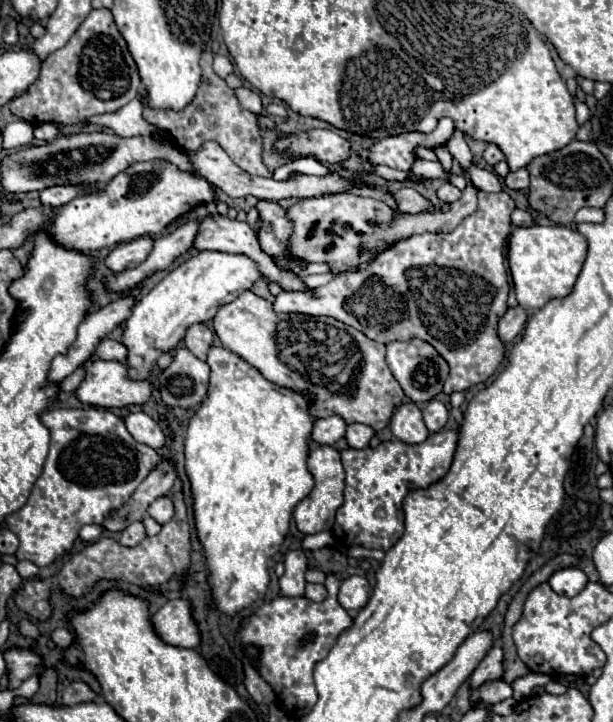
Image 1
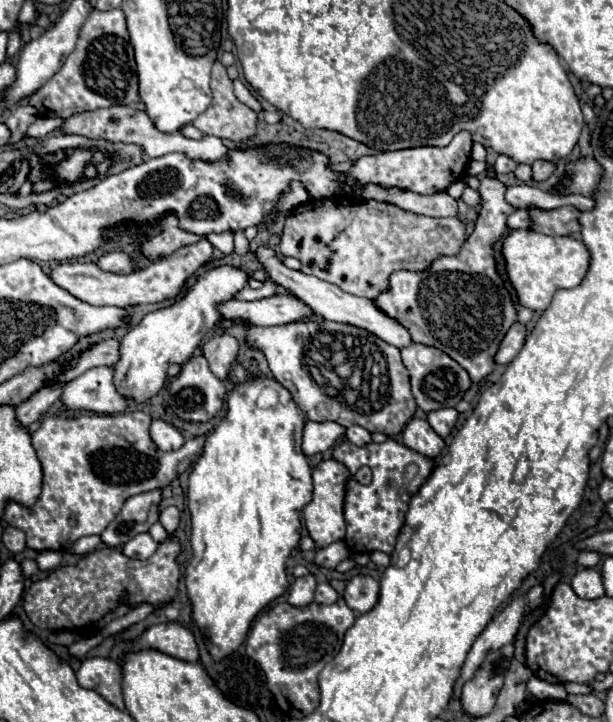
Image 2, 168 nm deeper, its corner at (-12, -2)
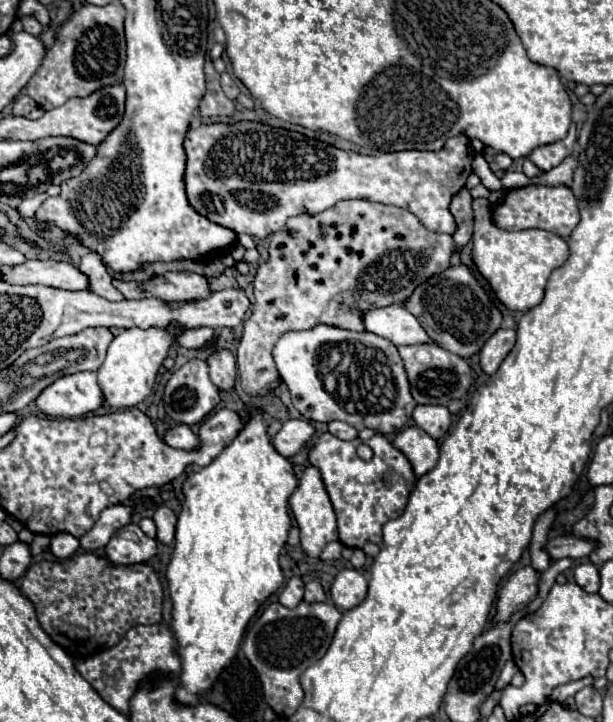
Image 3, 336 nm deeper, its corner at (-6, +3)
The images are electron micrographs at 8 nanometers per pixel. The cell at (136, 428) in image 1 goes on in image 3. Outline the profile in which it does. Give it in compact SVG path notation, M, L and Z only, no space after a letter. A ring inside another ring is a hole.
M176 425L164 433L164 443L176 449L194 449L198 447L198 437L192 433L188 425Z

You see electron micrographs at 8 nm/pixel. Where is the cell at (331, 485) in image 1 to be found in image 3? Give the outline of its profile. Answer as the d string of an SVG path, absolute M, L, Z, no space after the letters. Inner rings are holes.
M308 465L298 481L298 489L290 495L290 509L294 513L294 519L300 527L300 545L310 557L318 557L320 551L328 541L338 539L338 527L336 527L336 513L330 503L330 497L326 495L326 487L322 483L320 471L314 465Z

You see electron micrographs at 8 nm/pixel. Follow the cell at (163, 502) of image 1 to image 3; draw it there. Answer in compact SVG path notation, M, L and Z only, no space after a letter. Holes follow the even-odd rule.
M160 505L152 519L158 527L158 537L156 539L162 541L162 543L172 543L174 541L174 531L176 531L176 515L168 507Z

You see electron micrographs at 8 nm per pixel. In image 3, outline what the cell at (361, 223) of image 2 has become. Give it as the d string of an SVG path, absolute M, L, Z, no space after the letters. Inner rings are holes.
M338 201L334 207L322 211L322 215L294 215L288 219L286 223L286 231L276 231L270 239L270 259L260 263L258 265L258 271L256 271L256 277L254 277L254 311L252 311L252 317L244 323L244 335L242 335L242 341L240 341L240 347L238 347L238 353L236 353L236 363L238 363L238 371L240 371L240 377L242 377L242 389L250 395L264 395L268 393L272 387L276 387L276 383L280 381L280 375L278 375L278 369L274 365L274 359L272 359L272 347L274 343L280 339L280 335L284 331L300 331L300 329L312 329L314 325L318 323L326 323L326 325L336 325L336 327L344 327L344 329L352 329L352 331L364 331L364 325L360 321L362 313L370 307L384 307L384 305L394 305L394 303L402 303L412 291L416 285L420 285L422 281L426 281L428 277L432 277L434 273L442 273L448 265L450 265L450 255L454 251L454 239L452 235L448 233L434 233L426 227L422 227L420 219L402 209L402 207L394 207L394 205L382 205L382 203L372 203L372 201Z

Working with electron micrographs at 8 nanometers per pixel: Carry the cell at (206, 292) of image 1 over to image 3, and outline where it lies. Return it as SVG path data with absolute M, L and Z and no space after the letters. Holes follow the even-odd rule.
M170 323L166 327L150 327L150 329L132 327L124 329L120 335L114 337L114 341L108 347L106 361L98 369L98 383L102 387L106 405L114 409L134 407L152 393L162 361L166 359L170 347L178 341L178 337L174 337L174 331L178 329L184 331L184 327L178 323Z

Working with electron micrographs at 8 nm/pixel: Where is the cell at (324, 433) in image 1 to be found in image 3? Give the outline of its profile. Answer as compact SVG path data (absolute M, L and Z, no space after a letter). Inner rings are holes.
M304 419L286 421L274 437L274 447L280 455L292 457L292 455L296 455L298 451L302 451L306 447L306 443L312 439L314 431L316 429L312 427L312 423L308 423Z

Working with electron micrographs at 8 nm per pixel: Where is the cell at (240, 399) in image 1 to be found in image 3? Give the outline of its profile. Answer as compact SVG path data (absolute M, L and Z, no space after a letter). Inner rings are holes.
M264 409L238 411L242 429L208 465L190 473L182 485L184 505L178 515L176 543L166 569L172 597L172 631L182 659L176 699L196 705L218 673L234 659L248 621L284 583L278 565L280 549L292 527L288 497L298 479L288 457L274 451Z

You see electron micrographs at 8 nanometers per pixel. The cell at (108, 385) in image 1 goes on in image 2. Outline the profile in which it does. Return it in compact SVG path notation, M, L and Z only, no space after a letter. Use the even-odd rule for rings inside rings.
M92 368L68 382L62 390L60 402L68 410L86 410L96 414L118 414L126 408L126 402L112 384L112 368Z

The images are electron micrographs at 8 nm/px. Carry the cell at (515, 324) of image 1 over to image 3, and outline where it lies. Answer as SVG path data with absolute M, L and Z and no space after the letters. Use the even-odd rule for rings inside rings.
M498 329L482 347L480 351L480 365L484 373L494 375L498 371L502 359L512 351L516 343L516 331L514 329Z

